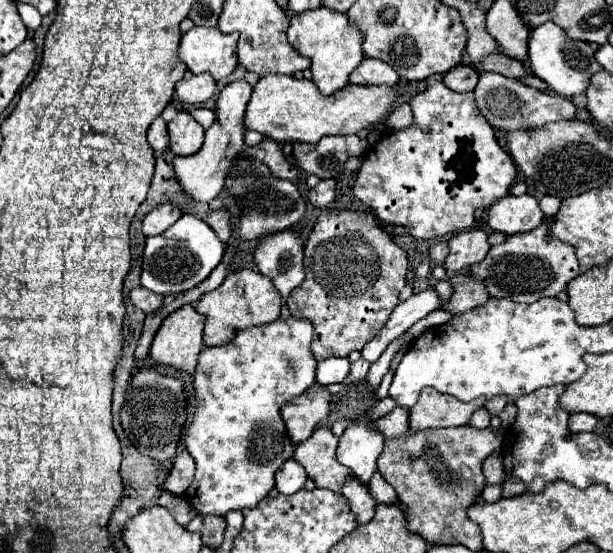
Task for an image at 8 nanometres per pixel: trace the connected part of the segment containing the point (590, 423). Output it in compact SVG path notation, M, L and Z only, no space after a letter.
M589 413L569 415L569 431L571 433L589 433L589 431L593 431L595 423L597 423L597 417L593 417Z

